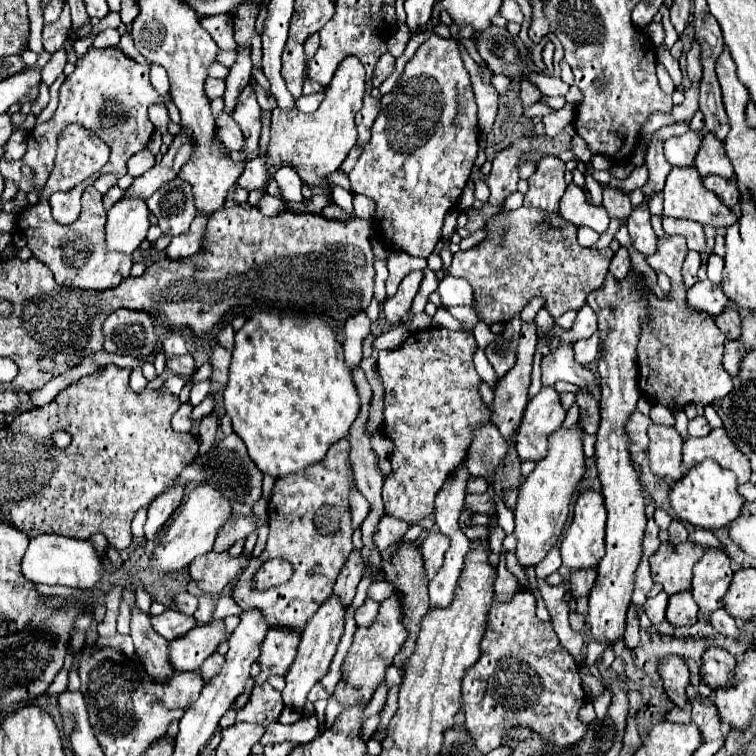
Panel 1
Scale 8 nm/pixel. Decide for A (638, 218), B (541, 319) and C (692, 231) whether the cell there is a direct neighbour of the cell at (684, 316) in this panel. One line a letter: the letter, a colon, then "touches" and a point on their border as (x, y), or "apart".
A: touches (656, 248)
B: apart
C: touches (680, 234)

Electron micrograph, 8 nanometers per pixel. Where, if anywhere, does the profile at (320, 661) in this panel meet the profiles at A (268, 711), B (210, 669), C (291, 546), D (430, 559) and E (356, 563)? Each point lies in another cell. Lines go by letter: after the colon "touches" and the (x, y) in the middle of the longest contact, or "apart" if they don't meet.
A: touches (282, 698)
B: apart
C: touches (315, 611)
D: apart
E: touches (340, 598)

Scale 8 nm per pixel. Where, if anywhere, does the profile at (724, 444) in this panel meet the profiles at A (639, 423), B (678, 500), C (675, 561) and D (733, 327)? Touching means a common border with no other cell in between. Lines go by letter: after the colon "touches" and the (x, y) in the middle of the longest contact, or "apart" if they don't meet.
A: apart
B: touches (719, 464)
C: apart
D: apart

